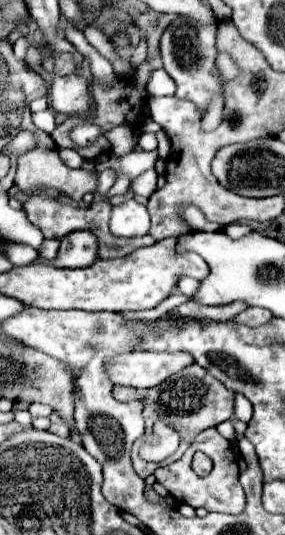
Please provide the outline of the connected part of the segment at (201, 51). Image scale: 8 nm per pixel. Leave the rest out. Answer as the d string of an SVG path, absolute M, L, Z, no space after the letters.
M186 16L172 20L160 38L160 54L164 60L164 70L178 86L176 96L194 102L200 110L206 110L212 96L224 88L214 74L214 60L218 56L214 40L216 40L216 28L204 28L196 20Z

